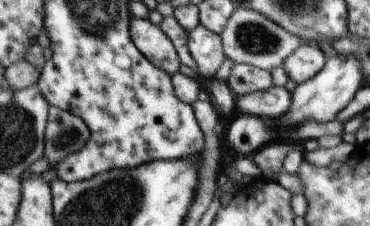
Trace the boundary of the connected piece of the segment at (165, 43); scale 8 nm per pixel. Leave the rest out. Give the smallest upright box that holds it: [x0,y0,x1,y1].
[131,19,181,76]

